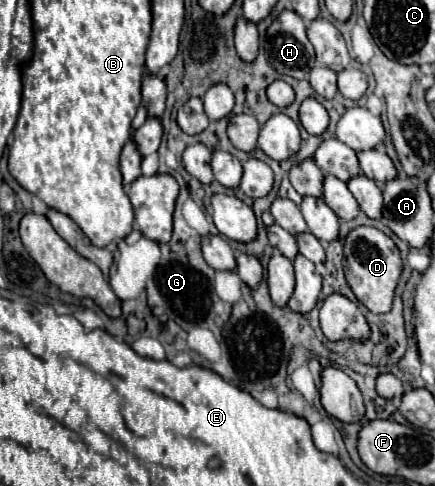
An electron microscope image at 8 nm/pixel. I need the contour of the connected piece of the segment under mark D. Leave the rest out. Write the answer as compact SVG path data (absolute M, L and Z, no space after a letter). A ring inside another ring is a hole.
M370 225L354 227L344 241L344 257L346 257L346 281L354 291L356 299L368 307L372 313L388 313L392 307L392 297L396 283L400 279L400 253L394 241L384 235L380 229Z

